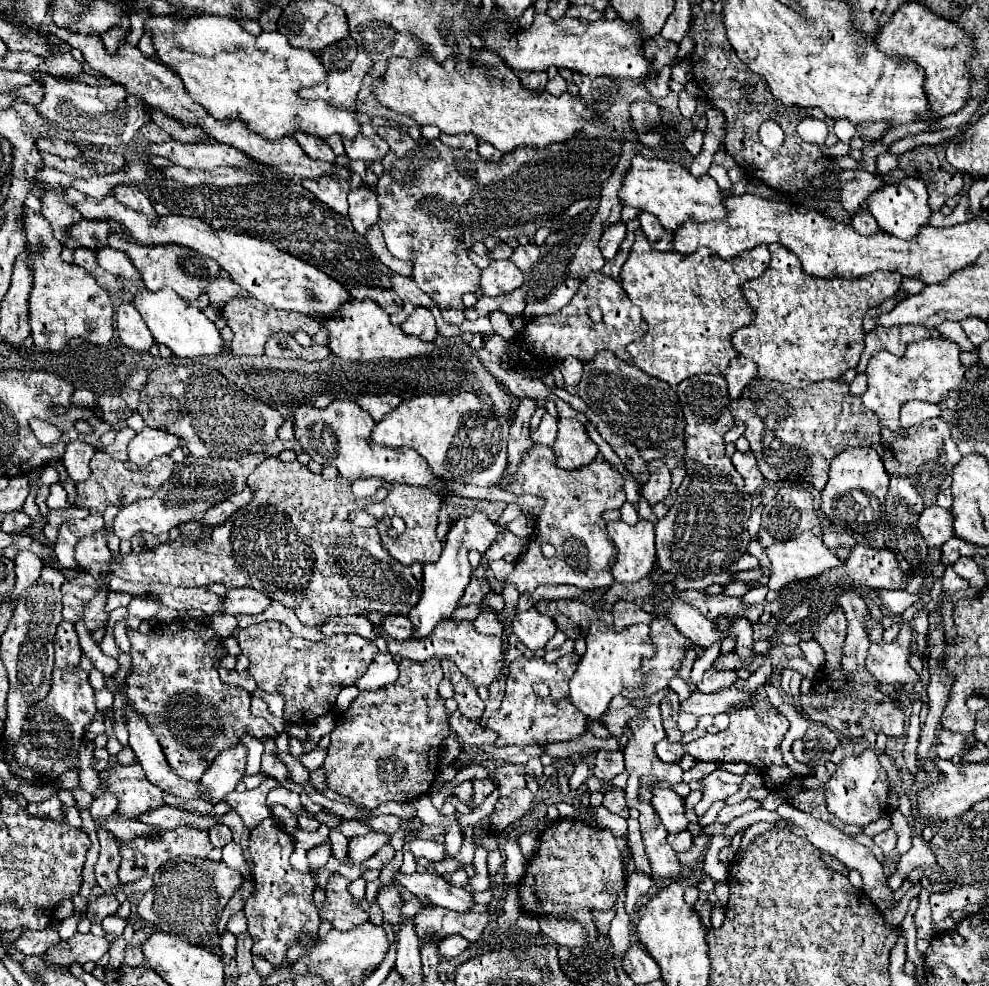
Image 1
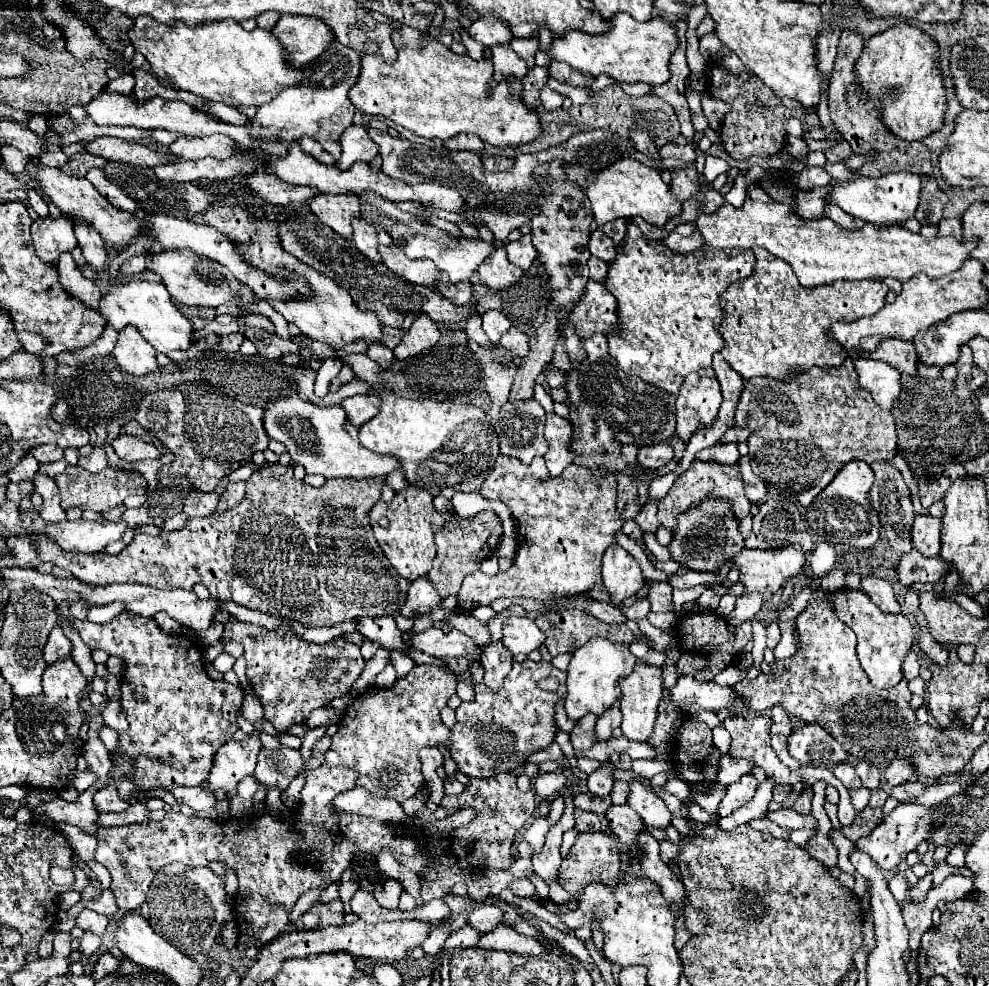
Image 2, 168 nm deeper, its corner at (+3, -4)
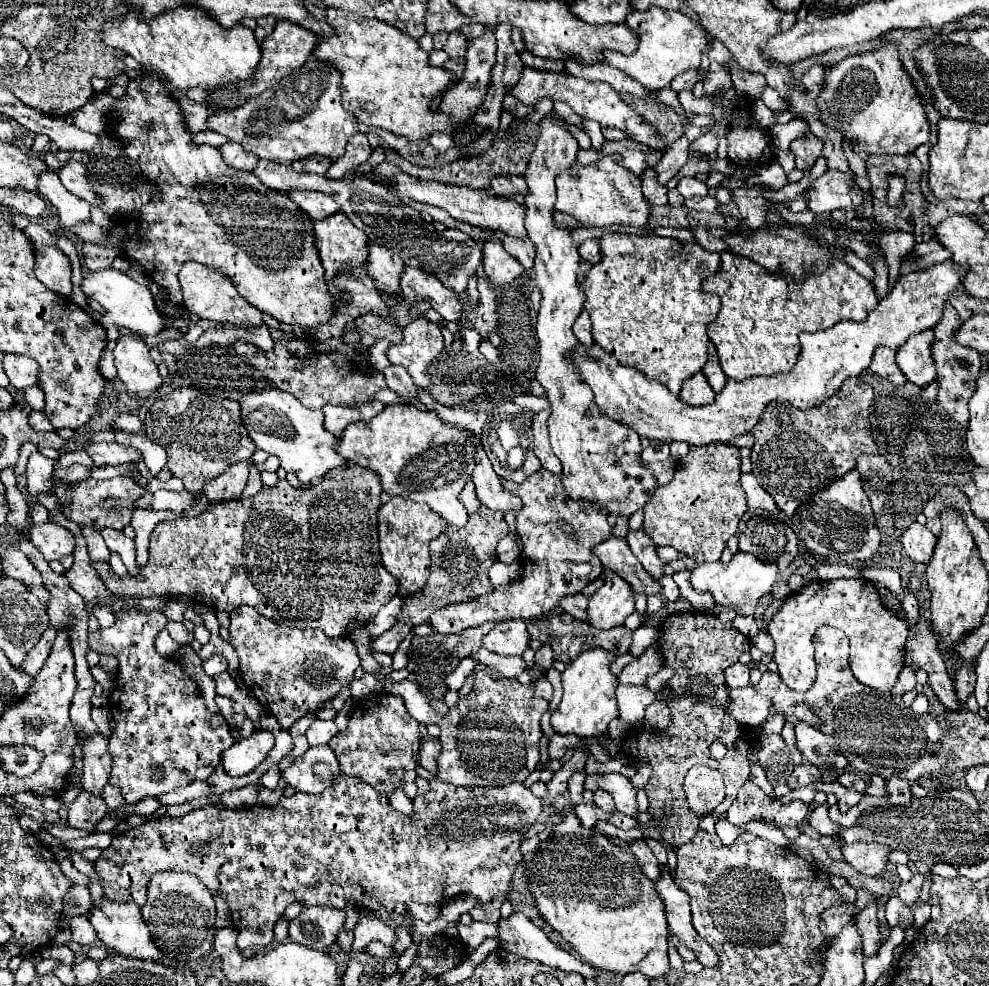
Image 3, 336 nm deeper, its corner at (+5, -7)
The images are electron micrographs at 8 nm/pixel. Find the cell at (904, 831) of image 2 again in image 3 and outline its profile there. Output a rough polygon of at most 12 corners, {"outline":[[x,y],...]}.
{"outline":[[844,844],[842,856],[854,870],[880,876],[890,846]]}

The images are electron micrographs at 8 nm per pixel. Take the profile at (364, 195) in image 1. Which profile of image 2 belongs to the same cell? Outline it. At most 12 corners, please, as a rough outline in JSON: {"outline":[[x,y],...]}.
{"outline":[[362,217],[352,219],[354,245],[380,261],[378,229]]}

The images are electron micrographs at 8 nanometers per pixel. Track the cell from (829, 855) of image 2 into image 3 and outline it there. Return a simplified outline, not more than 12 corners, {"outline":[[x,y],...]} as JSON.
{"outline":[[876,904],[856,916],[864,940],[864,956],[880,948]]}

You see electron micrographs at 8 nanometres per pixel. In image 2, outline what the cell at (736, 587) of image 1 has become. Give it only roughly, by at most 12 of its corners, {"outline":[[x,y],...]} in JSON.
{"outline":[[731,594],[721,597],[716,613],[727,618],[735,608],[736,597]]}

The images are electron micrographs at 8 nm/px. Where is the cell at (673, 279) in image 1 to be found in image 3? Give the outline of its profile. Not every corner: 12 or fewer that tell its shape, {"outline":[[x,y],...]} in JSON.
{"outline":[[608,232],[596,344],[678,396],[706,364],[720,254]]}

